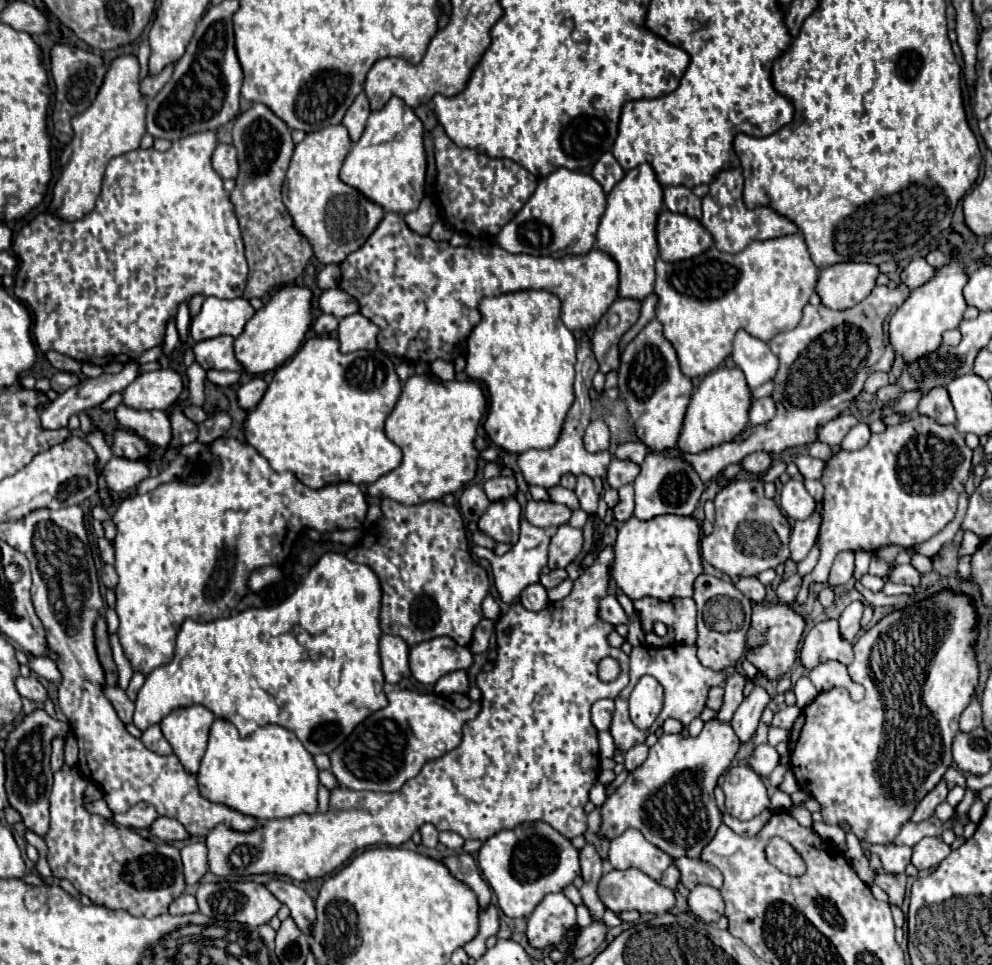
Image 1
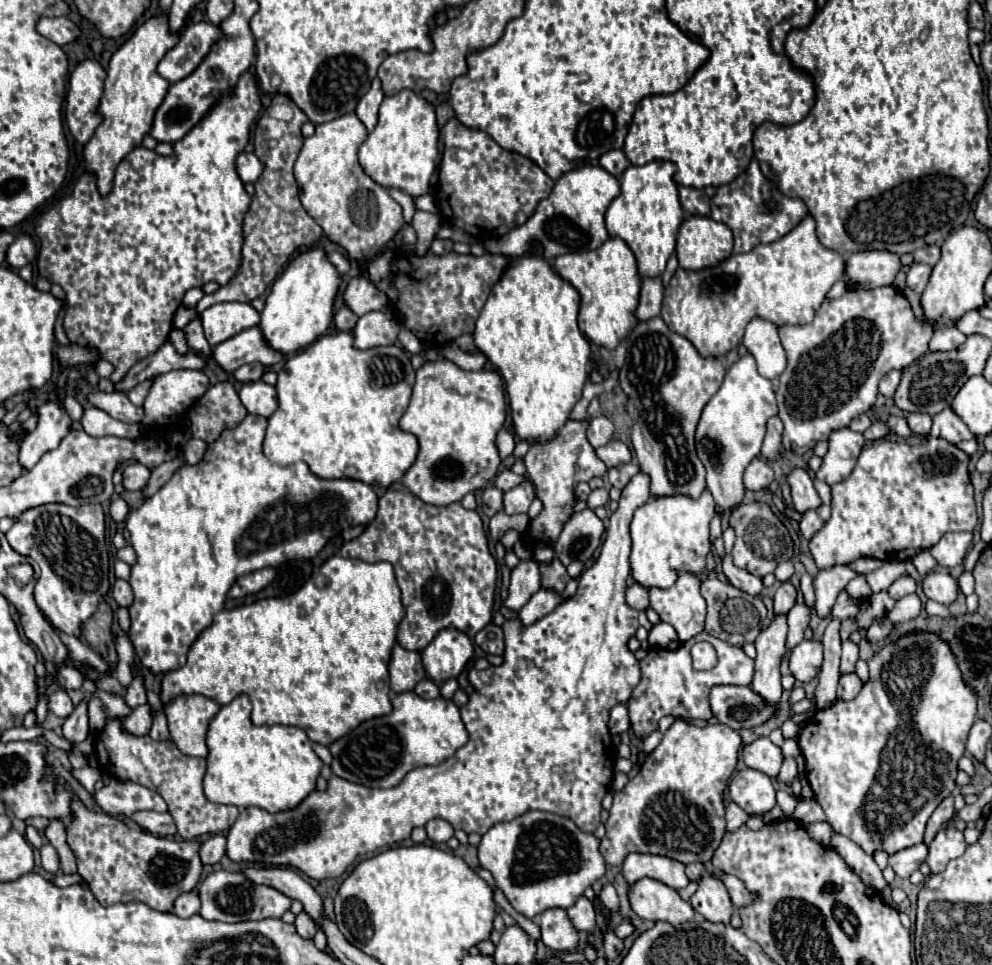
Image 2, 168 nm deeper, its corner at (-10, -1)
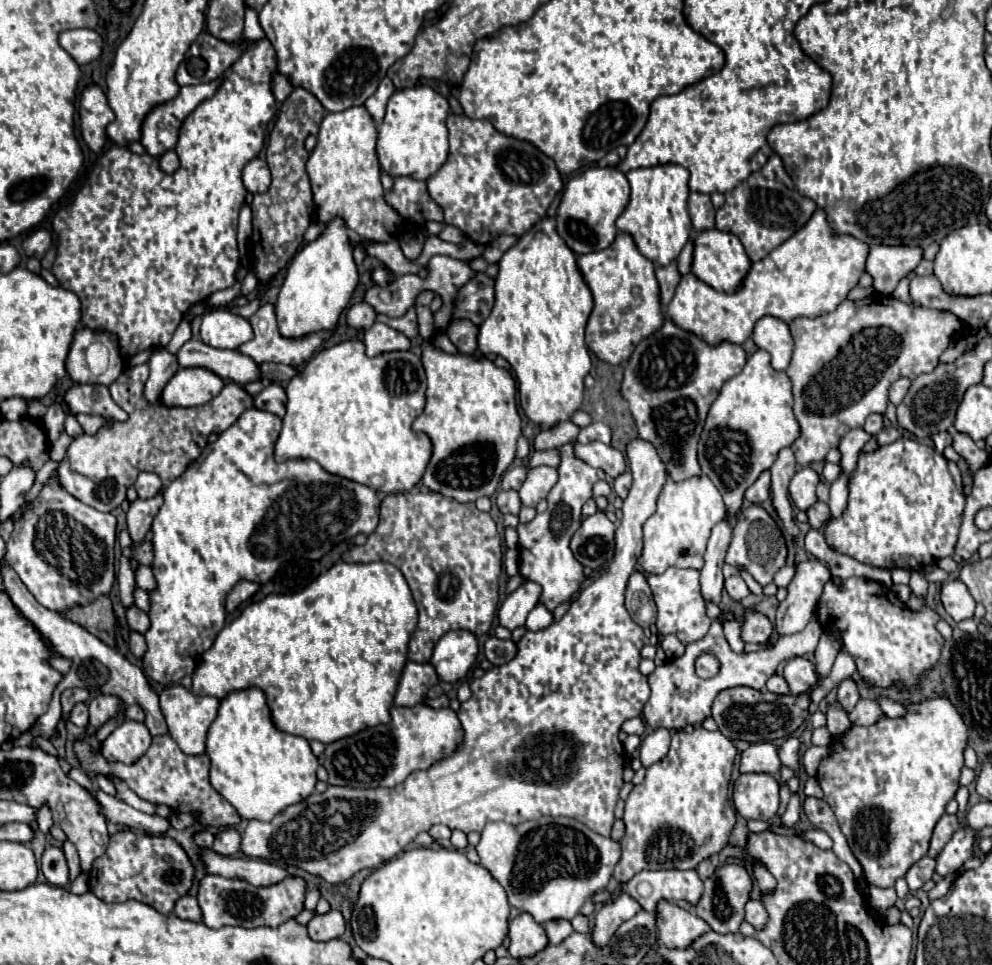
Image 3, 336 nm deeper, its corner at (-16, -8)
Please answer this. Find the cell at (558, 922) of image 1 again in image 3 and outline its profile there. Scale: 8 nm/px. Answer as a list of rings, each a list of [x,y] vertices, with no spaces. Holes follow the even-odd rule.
[[[552,920],[552,922],[546,922],[544,928],[546,928],[550,942],[562,942],[564,938],[568,938],[568,934],[574,932],[574,928],[568,920]]]

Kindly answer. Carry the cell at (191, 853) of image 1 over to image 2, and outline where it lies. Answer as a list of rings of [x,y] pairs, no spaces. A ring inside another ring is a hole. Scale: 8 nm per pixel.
[[[212,835],[200,845],[200,859],[204,865],[216,865],[226,851],[224,835]]]

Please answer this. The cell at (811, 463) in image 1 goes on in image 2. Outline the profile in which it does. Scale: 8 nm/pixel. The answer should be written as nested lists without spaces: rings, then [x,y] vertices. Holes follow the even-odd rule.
[[[848,427],[842,431],[834,431],[828,439],[830,449],[822,459],[822,467],[816,471],[816,479],[826,481],[828,485],[834,485],[846,479],[846,475],[850,475],[850,471],[854,469],[854,463],[858,461],[864,441],[866,439],[862,437],[862,433],[850,431]]]

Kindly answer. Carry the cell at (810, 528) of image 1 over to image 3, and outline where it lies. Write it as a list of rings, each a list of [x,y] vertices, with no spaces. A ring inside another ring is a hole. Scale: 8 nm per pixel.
[[[816,502],[814,506],[810,506],[808,510],[806,510],[806,514],[808,514],[808,522],[810,522],[810,526],[814,528],[814,530],[820,530],[822,528],[822,524],[830,518],[830,508],[828,508],[828,504],[826,502]]]

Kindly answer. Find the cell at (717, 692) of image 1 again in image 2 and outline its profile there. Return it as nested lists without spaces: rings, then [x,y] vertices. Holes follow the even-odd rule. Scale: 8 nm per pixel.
[[[736,685],[712,687],[710,705],[712,705],[712,713],[718,717],[718,721],[732,727],[734,731],[740,731],[744,727],[756,727],[756,725],[764,723],[766,719],[770,719],[770,709],[774,713],[774,709],[778,707],[778,705],[770,707],[770,705],[762,703],[762,699],[758,699],[758,695],[754,695],[754,691],[750,687],[736,687]]]

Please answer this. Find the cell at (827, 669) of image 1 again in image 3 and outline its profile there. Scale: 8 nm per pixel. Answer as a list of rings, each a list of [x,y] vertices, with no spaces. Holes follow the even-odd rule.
[[[858,700],[854,710],[848,714],[850,722],[858,724],[858,726],[872,726],[878,722],[880,716],[882,716],[882,710],[880,710],[878,702],[874,702],[874,700]]]

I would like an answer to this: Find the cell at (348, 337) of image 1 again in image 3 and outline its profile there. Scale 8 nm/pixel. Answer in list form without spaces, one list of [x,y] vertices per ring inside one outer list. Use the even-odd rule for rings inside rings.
[[[376,322],[366,330],[364,344],[366,344],[368,356],[378,356],[378,354],[384,354],[384,352],[408,350],[410,348],[410,340],[402,332],[390,328],[382,322]]]

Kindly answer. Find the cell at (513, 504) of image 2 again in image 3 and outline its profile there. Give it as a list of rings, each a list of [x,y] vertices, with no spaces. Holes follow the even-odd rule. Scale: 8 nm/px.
[[[552,466],[528,468],[528,476],[520,488],[520,500],[524,506],[536,506],[548,496],[552,486],[558,482],[558,472]]]

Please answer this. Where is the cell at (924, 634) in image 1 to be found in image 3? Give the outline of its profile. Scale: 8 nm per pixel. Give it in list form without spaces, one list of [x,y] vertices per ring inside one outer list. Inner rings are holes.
[[[946,698],[924,700],[918,706],[910,706],[904,718],[892,720],[882,716],[874,726],[852,726],[840,738],[834,738],[834,750],[822,760],[816,778],[824,790],[824,800],[832,806],[838,818],[852,854],[862,866],[868,884],[880,888],[894,886],[896,878],[906,876],[910,866],[928,852],[932,830],[958,790],[966,740],[968,728]]]

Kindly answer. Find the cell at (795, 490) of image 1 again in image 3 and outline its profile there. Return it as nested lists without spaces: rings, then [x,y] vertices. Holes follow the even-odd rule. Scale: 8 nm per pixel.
[[[802,468],[794,474],[790,480],[790,498],[800,510],[808,510],[812,502],[816,502],[816,486],[820,482],[820,476],[812,468]]]

